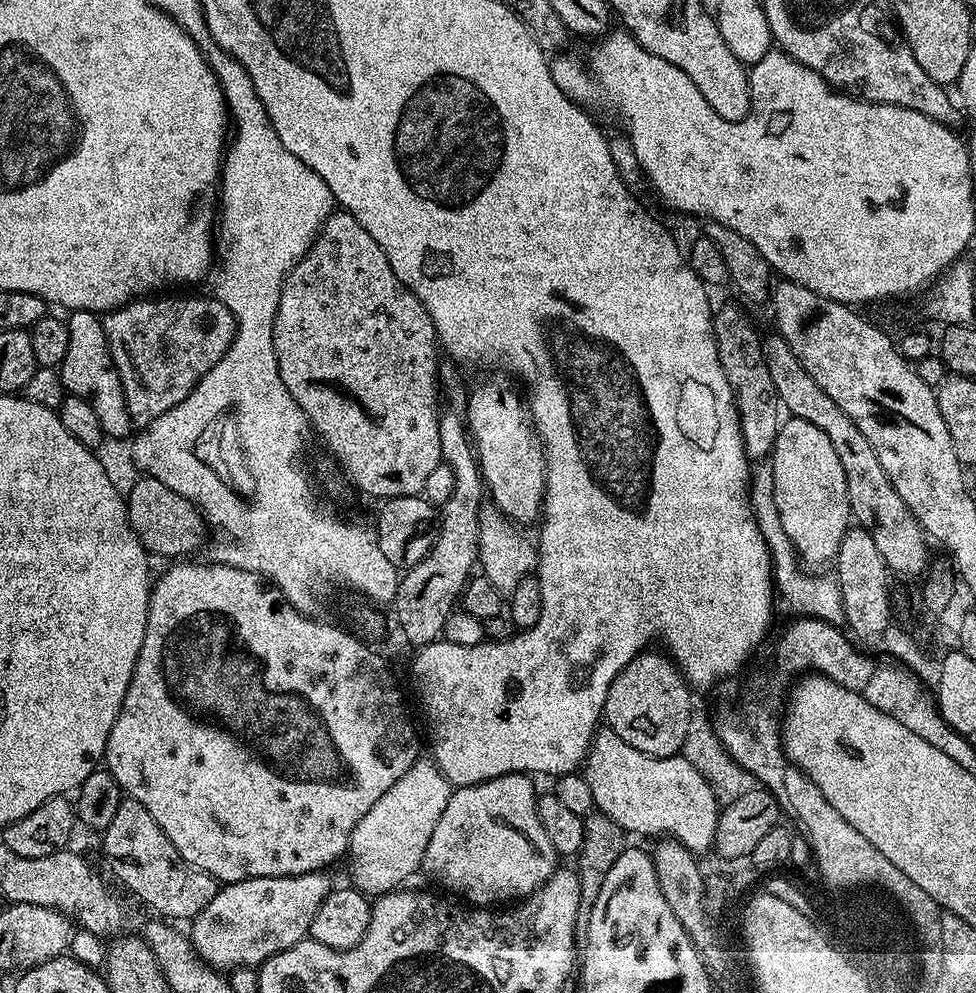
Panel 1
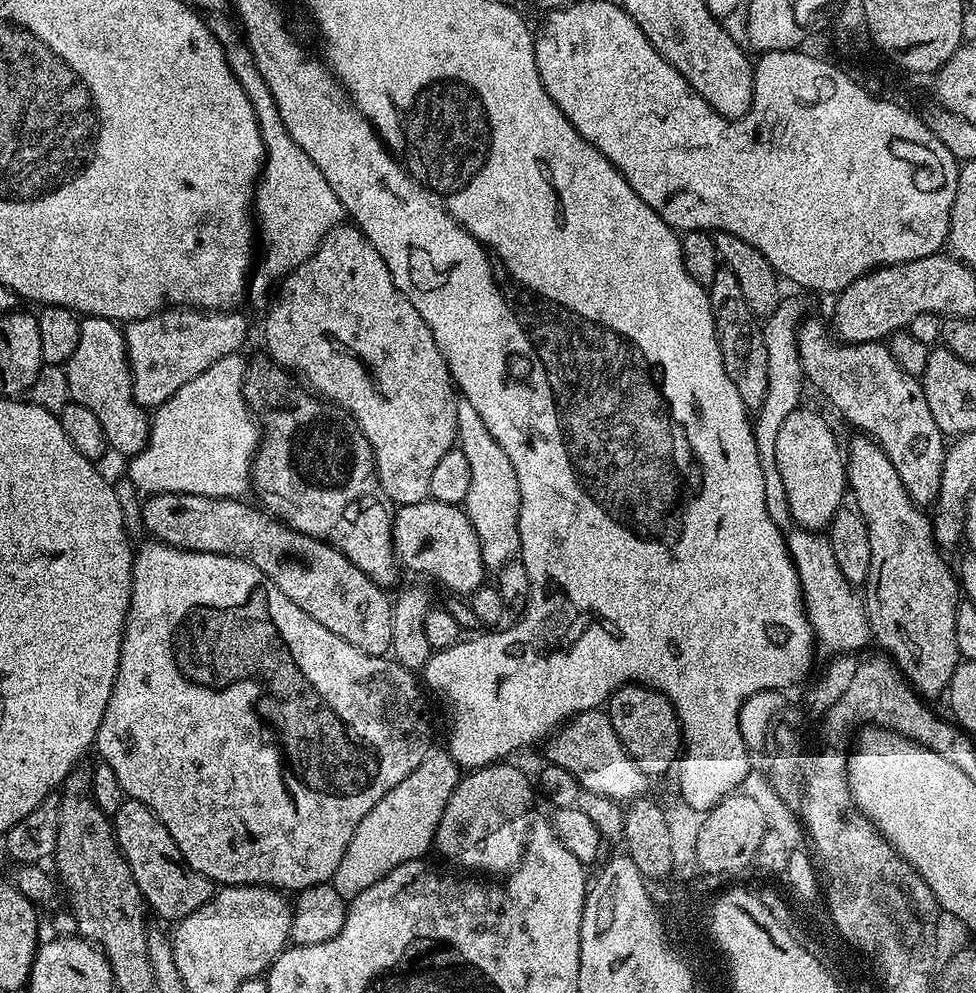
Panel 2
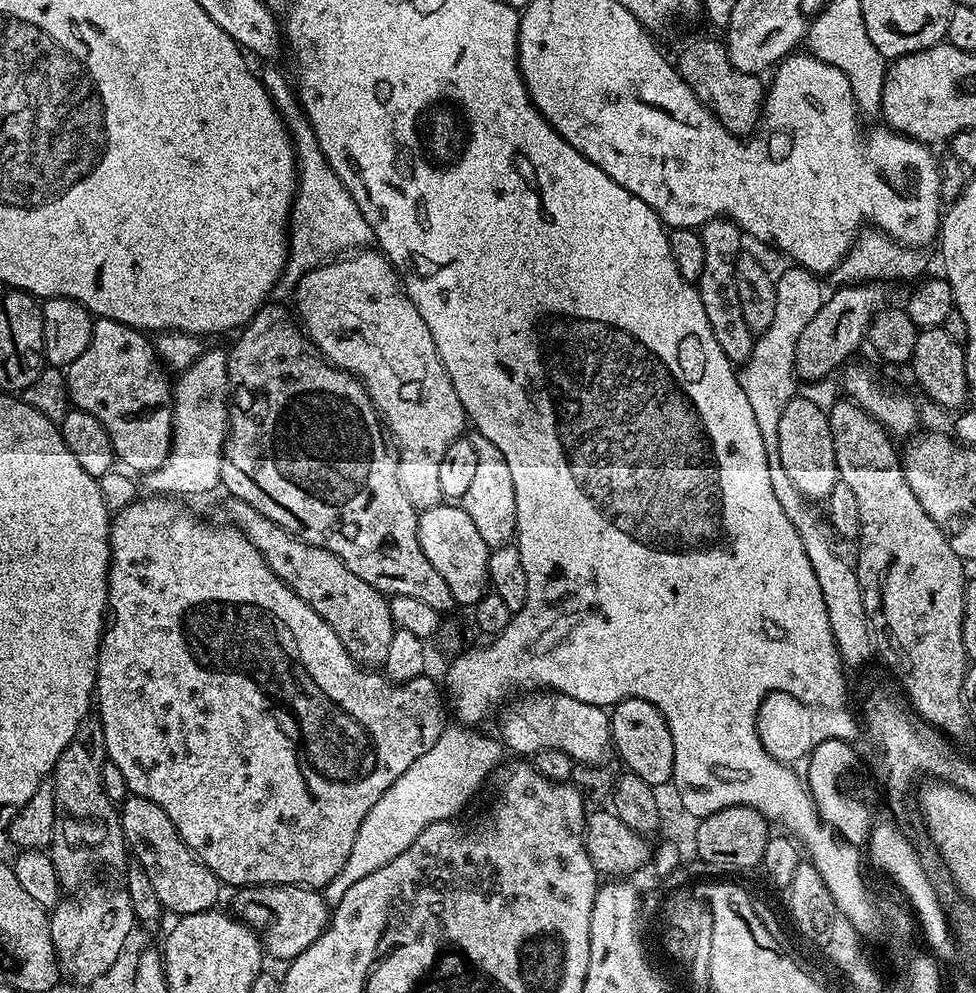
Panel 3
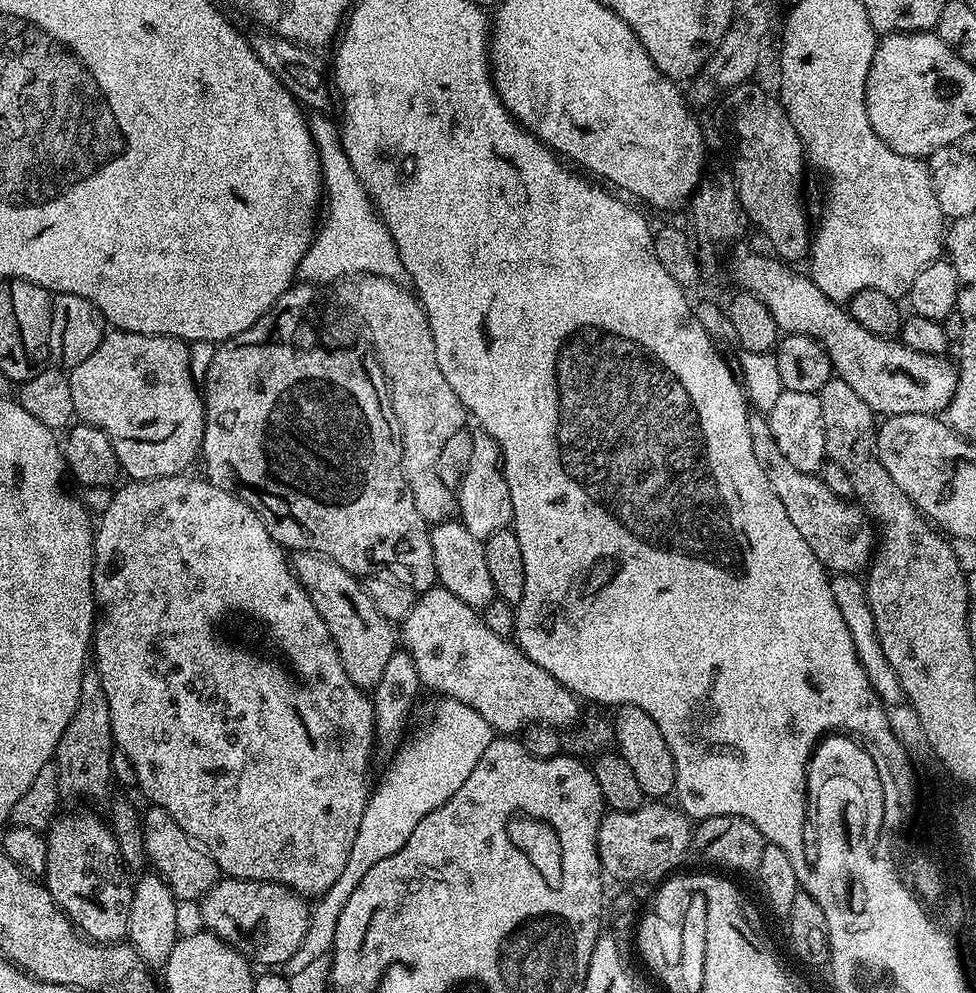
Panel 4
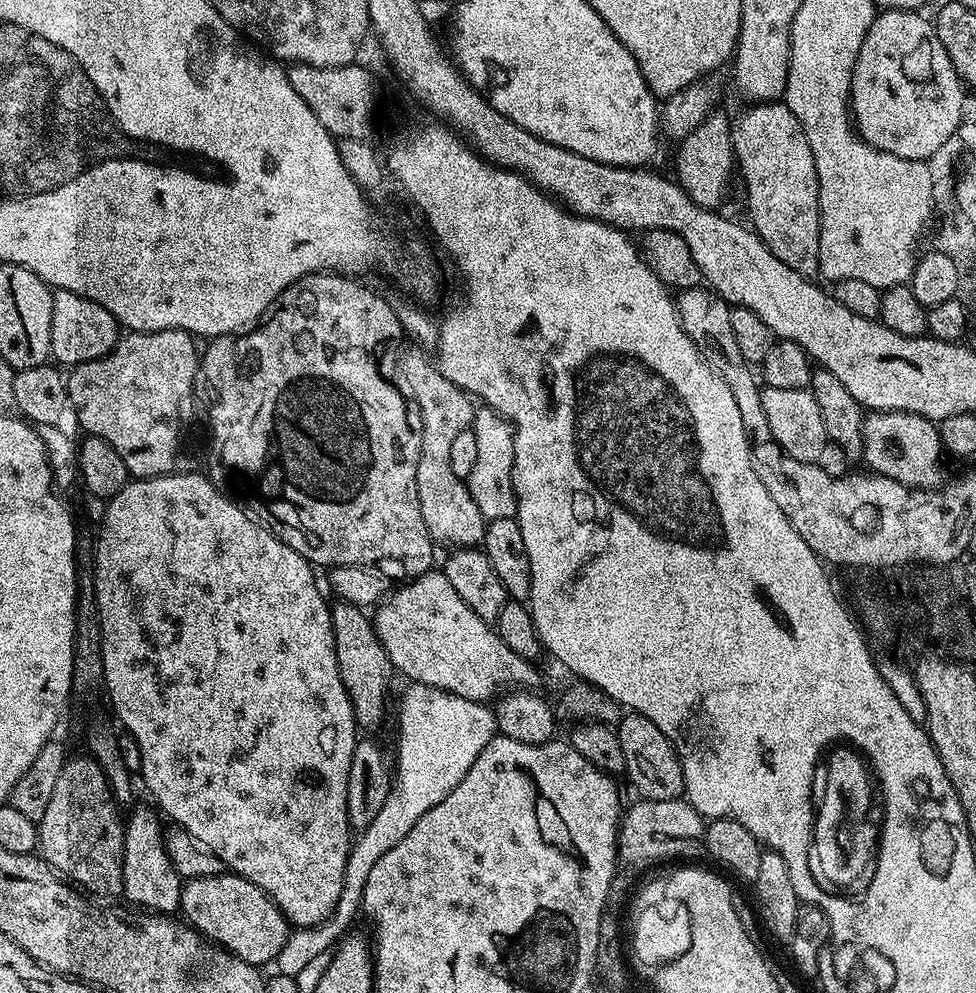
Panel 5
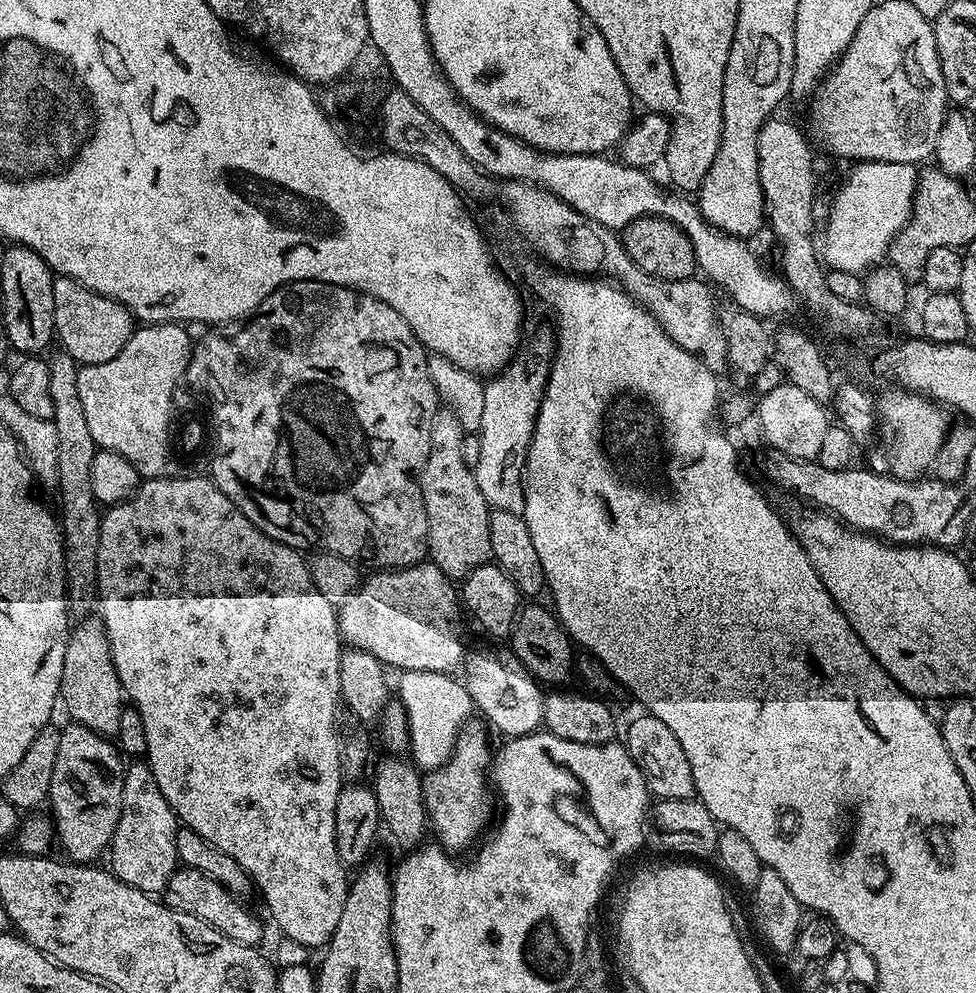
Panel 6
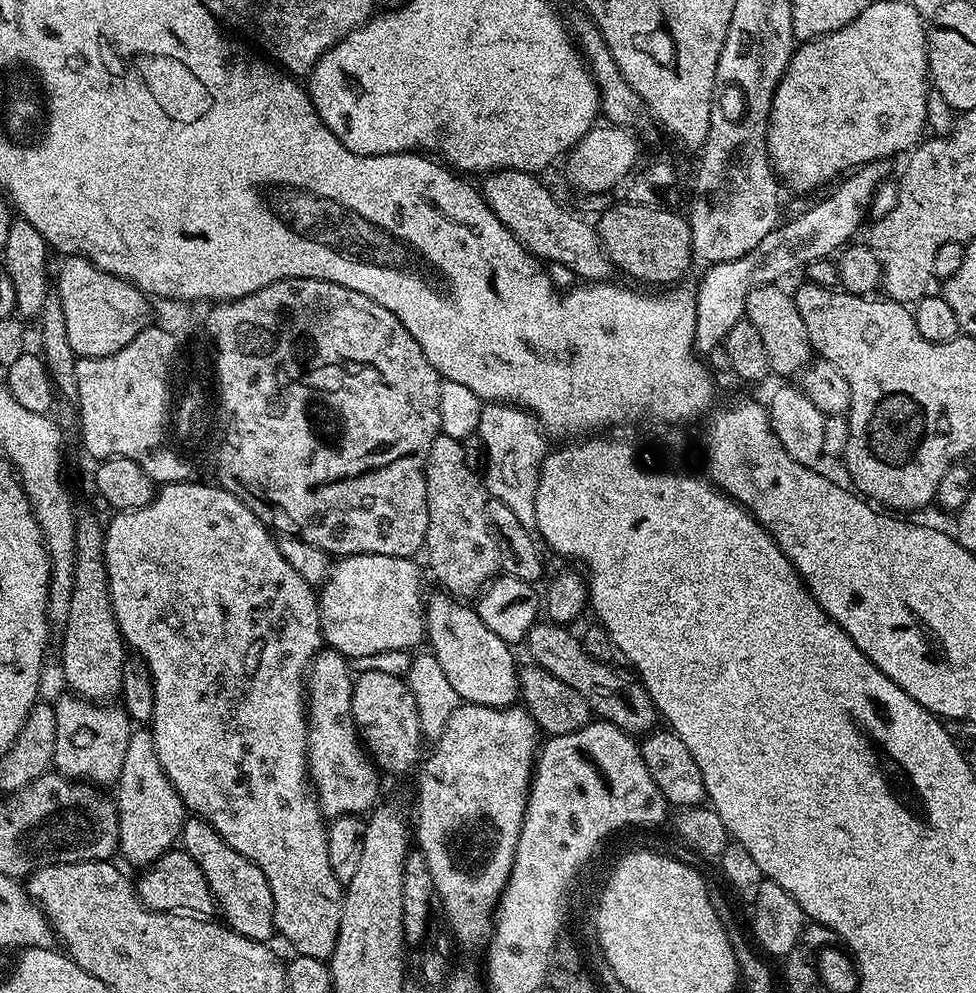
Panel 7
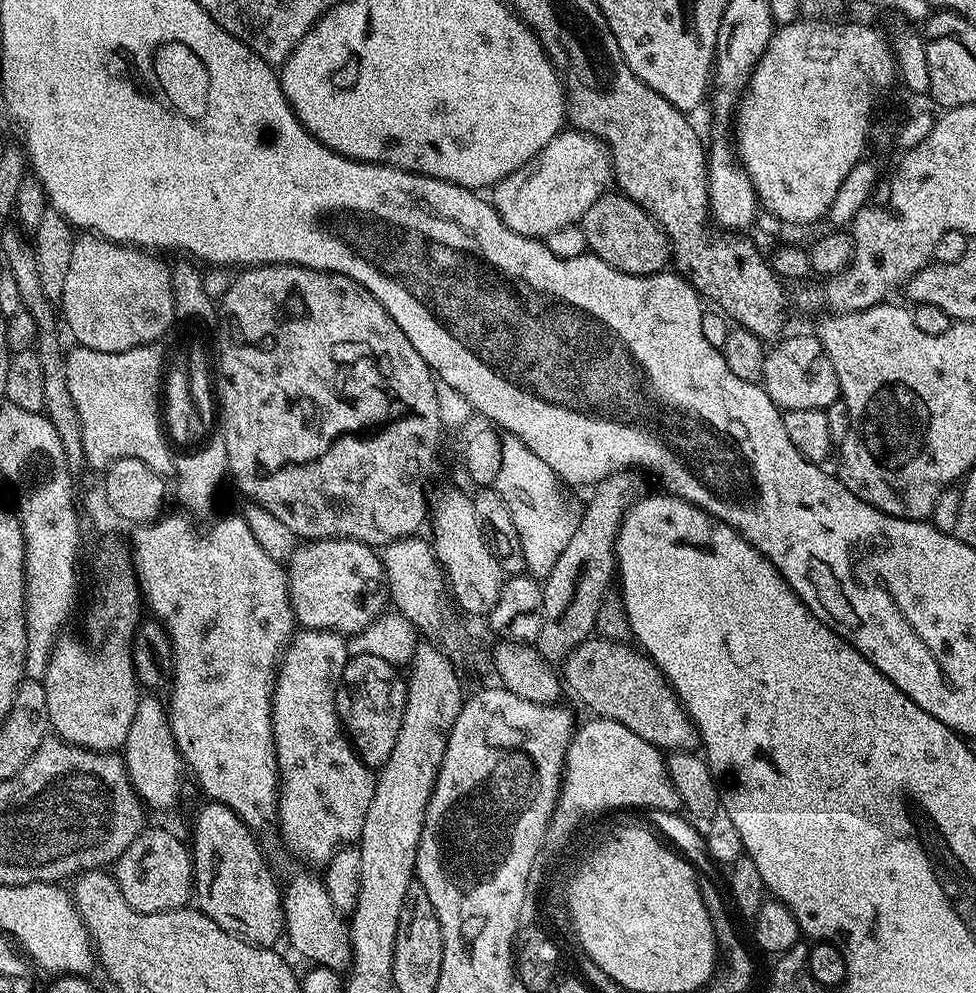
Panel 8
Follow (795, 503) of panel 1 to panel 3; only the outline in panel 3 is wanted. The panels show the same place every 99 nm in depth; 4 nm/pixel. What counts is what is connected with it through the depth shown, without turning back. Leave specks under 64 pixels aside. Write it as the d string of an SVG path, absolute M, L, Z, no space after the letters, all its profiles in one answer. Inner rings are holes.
M797 394L778 421L778 454L782 454L782 467L790 474L790 482L809 501L823 501L834 490L839 480L838 466L834 458L834 438L830 434L827 413L804 394Z

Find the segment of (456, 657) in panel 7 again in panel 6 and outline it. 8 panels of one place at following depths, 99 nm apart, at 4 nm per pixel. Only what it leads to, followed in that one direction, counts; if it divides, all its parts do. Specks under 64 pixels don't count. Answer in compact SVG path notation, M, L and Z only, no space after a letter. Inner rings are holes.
M512 651L469 655L466 660L467 668L468 673L462 676L462 684L468 689L475 711L481 712L485 716L483 719L493 729L496 727L504 738L528 736L543 725L545 693L540 693L541 685L529 674L526 666L522 666L522 662Z

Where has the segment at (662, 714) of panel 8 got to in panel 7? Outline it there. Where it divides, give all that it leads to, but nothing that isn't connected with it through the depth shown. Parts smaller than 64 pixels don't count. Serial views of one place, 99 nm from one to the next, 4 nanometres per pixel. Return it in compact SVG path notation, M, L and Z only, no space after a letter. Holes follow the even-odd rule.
M537 622L533 624L526 637L531 663L542 666L558 682L572 686L589 704L591 711L599 719L618 726L629 734L647 734L657 727L658 713L656 704L643 684L633 673L614 668L611 663L592 660L584 652L579 635L567 632L569 629L560 623Z

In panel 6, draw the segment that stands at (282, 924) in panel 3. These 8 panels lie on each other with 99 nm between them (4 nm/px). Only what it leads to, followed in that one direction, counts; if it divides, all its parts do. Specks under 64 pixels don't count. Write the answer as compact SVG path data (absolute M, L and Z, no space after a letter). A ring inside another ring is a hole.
M177 867L163 890L162 900L168 907L182 914L190 914L202 922L212 924L214 930L226 934L226 938L234 938L234 942L256 946L264 936L263 922L244 905L245 901L197 868Z

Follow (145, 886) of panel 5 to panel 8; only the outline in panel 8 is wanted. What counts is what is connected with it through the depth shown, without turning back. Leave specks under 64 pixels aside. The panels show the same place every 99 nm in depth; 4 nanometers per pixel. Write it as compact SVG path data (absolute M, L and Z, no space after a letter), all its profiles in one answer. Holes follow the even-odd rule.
M141 695L138 710L134 710L134 722L130 722L130 734L126 734L122 749L132 789L149 809L175 806L180 790L180 768L182 772L182 758L173 738L165 701L156 696L159 695Z

